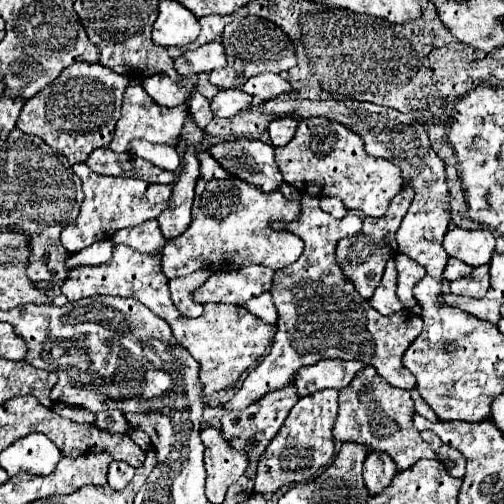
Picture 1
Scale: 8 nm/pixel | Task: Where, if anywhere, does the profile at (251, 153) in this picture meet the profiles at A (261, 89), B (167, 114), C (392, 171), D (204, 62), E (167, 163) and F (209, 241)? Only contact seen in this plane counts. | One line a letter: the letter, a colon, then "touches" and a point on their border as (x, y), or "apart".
A: apart
B: apart
C: touches (277, 164)
D: apart
E: apart
F: touches (237, 176)

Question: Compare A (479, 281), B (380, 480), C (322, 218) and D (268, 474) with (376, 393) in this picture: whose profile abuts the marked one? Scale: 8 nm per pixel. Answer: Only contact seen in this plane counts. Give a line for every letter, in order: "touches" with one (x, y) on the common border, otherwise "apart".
A: apart
B: touches (388, 456)
C: touches (387, 380)
D: touches (336, 416)

